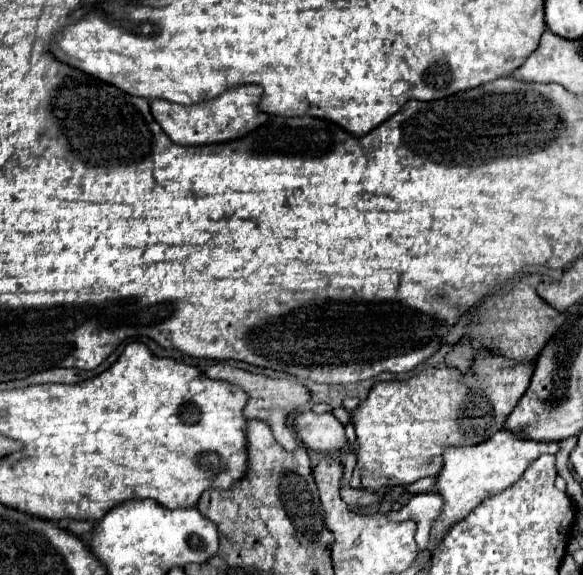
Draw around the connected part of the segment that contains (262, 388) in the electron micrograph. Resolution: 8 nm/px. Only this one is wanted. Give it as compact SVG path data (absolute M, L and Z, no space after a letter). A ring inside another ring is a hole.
M213 364L213 366L207 366L205 368L205 376L213 378L213 380L225 380L229 384L235 384L239 386L241 390L247 392L249 400L243 408L243 416L245 418L257 418L257 420L265 420L277 442L287 448L287 450L293 450L299 446L299 440L297 436L293 434L293 430L287 426L287 418L291 412L295 412L299 406L303 406L305 402L309 402L309 392L305 390L305 386L301 386L299 382L293 382L293 380L281 380L281 378L267 378L267 376L261 376L261 374L251 374L251 372L245 372L245 370L239 370L239 368L233 368L233 366L227 366L227 364Z

